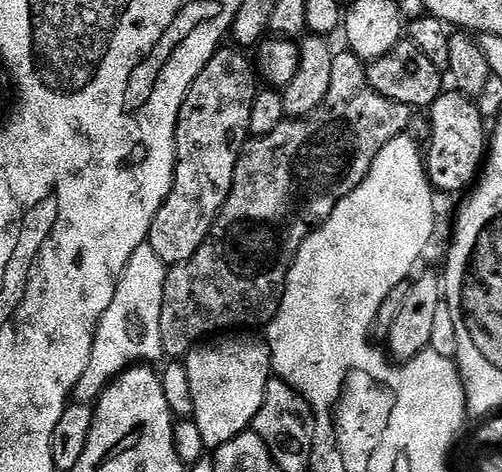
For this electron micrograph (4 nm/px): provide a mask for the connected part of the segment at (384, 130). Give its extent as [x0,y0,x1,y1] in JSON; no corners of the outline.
[160,50,414,357]

